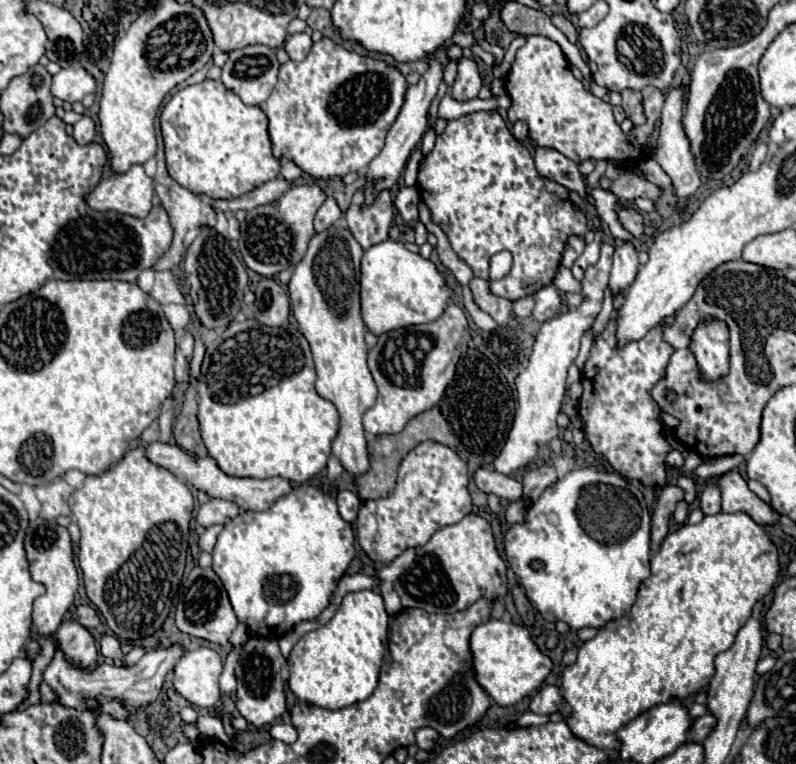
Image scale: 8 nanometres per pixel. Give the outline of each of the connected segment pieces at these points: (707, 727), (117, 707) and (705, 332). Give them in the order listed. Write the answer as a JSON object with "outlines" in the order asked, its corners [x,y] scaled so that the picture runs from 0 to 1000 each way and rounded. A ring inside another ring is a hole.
{"outlines":[[[[893,935],[873,940],[871,953],[868,953],[868,969],[883,971],[883,966],[888,966],[888,961],[893,961],[893,950],[898,950],[898,940],[893,940]]],[[[134,919],[134,921],[127,921],[127,929],[129,932],[137,932],[142,940],[160,940],[162,937],[162,932],[149,921],[149,919]]],[[[883,416],[871,432],[866,458],[873,463],[878,492],[888,500],[908,495],[916,484],[916,432],[901,416]]]]}

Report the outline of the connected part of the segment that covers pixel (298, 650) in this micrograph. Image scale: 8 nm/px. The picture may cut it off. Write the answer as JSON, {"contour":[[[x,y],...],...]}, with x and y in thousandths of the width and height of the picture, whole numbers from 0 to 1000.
{"contour":[[[471,772],[441,775],[431,783],[426,801],[401,825],[383,830],[363,856],[363,901],[388,921],[426,929],[469,908],[484,859],[489,804]]]}

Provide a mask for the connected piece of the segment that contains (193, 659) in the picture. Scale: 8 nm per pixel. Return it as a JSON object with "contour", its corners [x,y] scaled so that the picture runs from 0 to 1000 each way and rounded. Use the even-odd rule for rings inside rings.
{"contour":[[[265,848],[237,851],[220,872],[220,901],[240,921],[250,927],[268,927],[278,916],[275,903],[278,877],[280,866],[270,851]]]}

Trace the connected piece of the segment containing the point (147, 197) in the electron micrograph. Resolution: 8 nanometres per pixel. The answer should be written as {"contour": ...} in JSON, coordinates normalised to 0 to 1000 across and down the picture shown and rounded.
{"contour":[[[170,215],[155,228],[139,228],[127,236],[109,257],[109,267],[124,277],[147,275],[152,280],[182,285],[192,270],[192,251],[192,233],[182,228],[180,215]]]}

